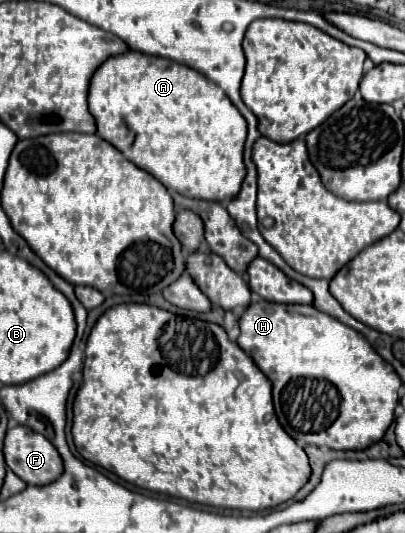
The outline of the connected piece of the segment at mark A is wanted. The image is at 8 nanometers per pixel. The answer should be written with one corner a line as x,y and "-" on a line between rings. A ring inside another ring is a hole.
129,50
123,56
109,58
93,74
89,88
89,110
97,120
97,134
111,142
133,164
153,174
169,190
223,204
241,192
241,184
247,174
243,164
247,122
243,116
239,116
239,110
231,104
231,100
227,100
225,92
199,76
199,72
167,58

